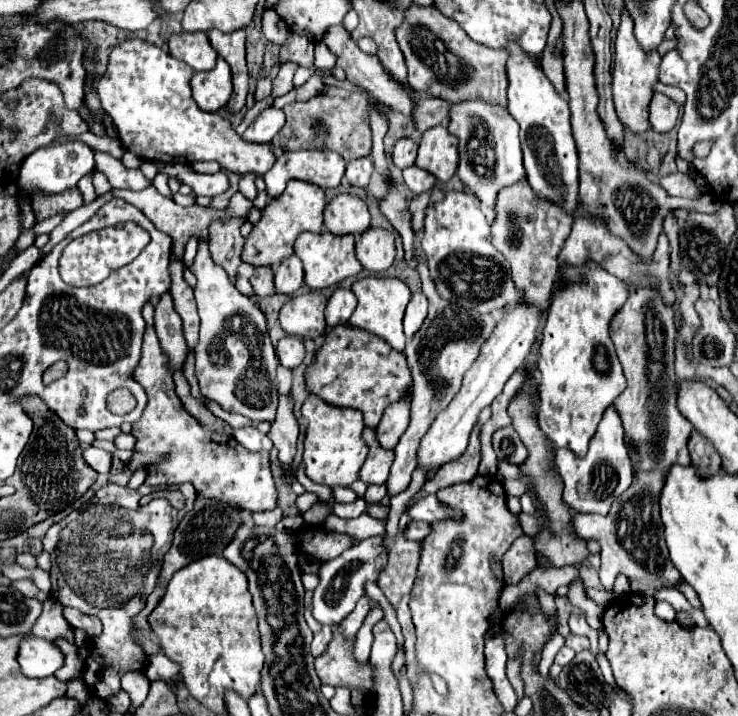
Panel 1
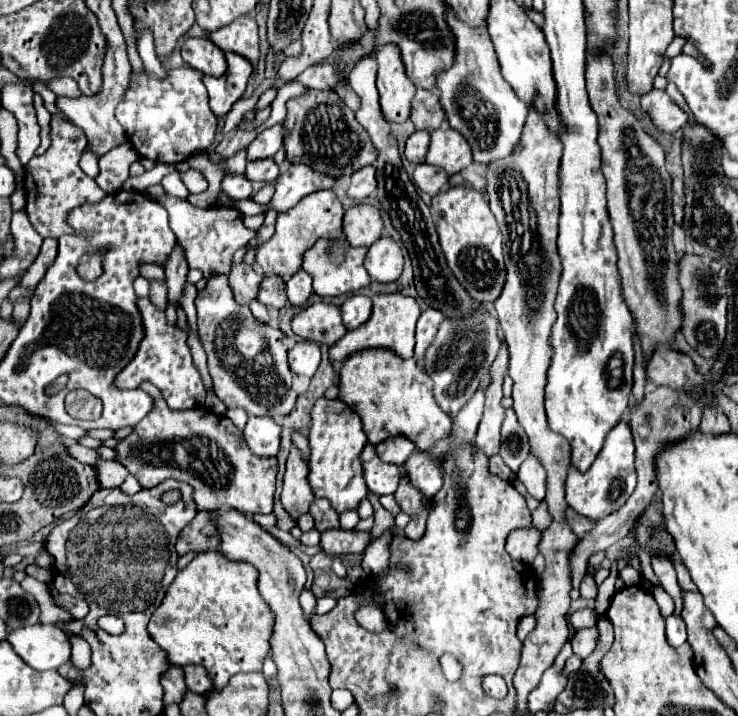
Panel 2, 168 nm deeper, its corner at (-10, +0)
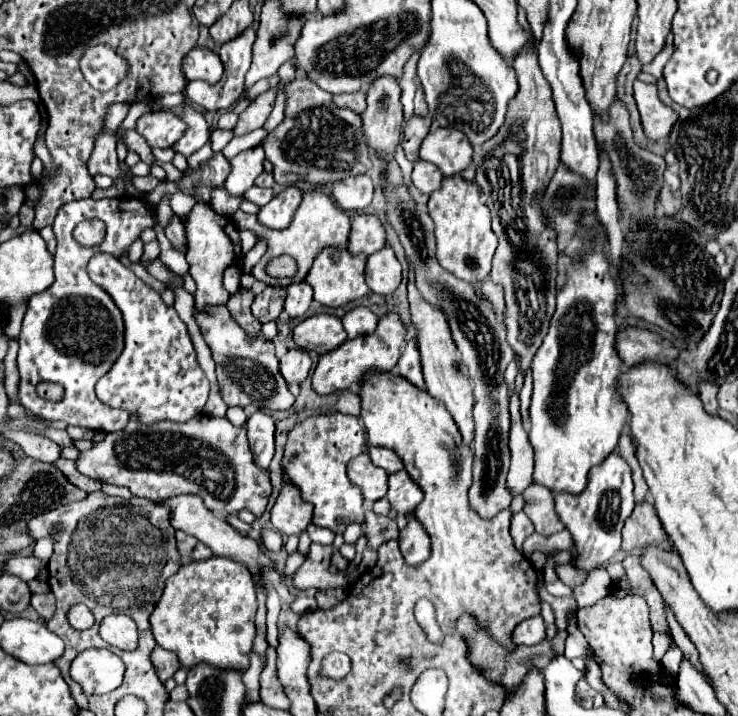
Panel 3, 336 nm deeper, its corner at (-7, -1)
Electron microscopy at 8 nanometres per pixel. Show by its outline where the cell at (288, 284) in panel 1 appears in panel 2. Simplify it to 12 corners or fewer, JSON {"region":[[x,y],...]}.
{"region":[[298,271],[288,283],[288,301],[302,307],[312,295],[312,279]]}

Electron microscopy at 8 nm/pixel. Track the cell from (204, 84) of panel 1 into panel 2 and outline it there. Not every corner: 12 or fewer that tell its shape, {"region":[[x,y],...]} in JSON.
{"region":[[225,53],[226,75],[202,79],[210,109],[222,117],[244,95],[254,71]]}

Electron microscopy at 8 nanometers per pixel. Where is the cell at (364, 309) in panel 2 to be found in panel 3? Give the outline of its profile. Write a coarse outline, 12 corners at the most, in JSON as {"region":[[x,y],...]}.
{"region":[[363,306],[343,316],[347,338],[369,334],[377,316]]}

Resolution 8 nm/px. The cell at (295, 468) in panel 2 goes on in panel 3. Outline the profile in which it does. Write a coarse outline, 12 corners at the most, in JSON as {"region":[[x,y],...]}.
{"region":[[283,484],[271,522],[281,534],[301,534],[313,508],[293,484]]}

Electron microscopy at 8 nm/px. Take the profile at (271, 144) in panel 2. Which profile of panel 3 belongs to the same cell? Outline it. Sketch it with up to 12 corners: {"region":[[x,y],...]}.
{"region":[[261,146],[237,154],[225,180],[227,192],[243,196],[263,172]]}

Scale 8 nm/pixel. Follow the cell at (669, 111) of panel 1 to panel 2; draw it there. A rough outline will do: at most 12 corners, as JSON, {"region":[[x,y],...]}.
{"region":[[660,89],[642,95],[654,127],[674,133],[688,115]]}

